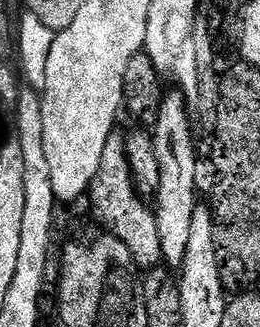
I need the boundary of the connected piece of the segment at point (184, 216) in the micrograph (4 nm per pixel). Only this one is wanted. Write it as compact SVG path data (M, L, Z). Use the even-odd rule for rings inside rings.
M179 90L165 95L162 110L154 129L156 157L160 167L158 190L154 194L154 211L158 222L158 242L162 242L161 261L169 269L178 270L186 258L186 246L190 243L190 222L194 222L196 197L196 146L192 142L192 126L188 122L186 97Z

